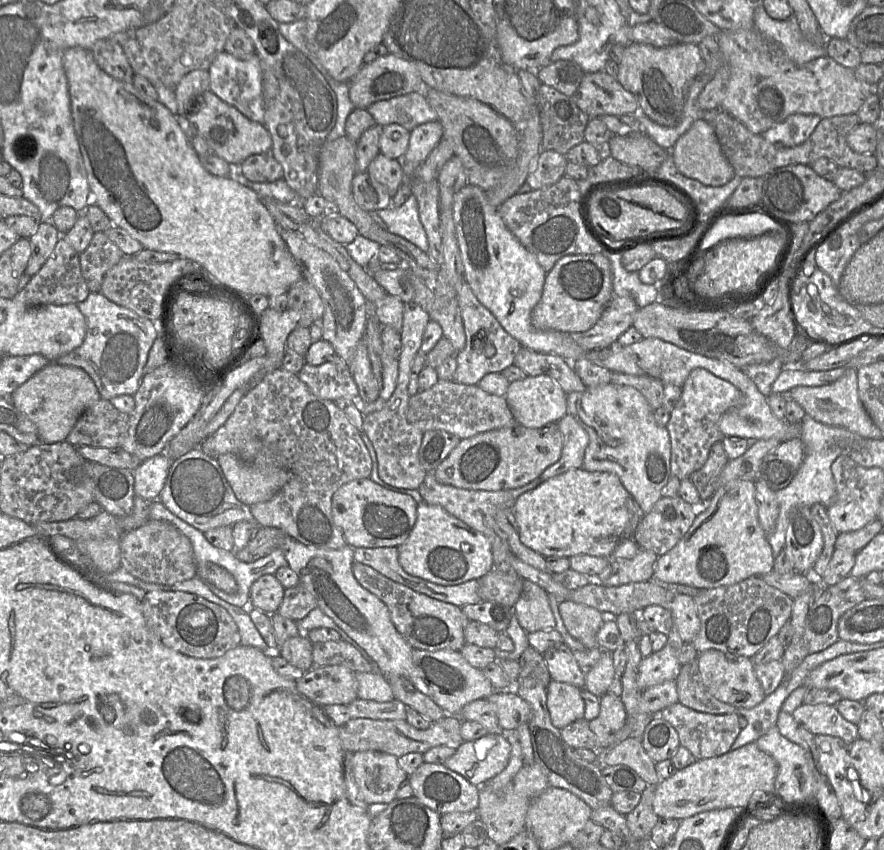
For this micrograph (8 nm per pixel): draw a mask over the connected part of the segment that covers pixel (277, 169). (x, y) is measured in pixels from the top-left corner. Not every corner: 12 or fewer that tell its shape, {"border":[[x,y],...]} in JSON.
{"border":[[270,152],[247,157],[237,169],[252,182],[282,179]]}

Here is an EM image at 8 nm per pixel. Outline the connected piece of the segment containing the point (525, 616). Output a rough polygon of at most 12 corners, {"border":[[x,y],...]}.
{"border":[[523,581],[513,610],[527,633],[555,629],[548,593]]}

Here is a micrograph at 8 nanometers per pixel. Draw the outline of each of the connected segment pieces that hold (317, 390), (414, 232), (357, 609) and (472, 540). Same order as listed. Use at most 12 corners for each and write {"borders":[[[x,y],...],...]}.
{"borders":[[[340,357],[297,375],[321,399],[359,401],[349,364]],[[418,203],[370,211],[383,229],[429,252]],[[354,548],[281,549],[318,608],[383,675],[409,677],[413,648],[352,571]],[[418,503],[398,549],[406,573],[442,586],[493,569],[489,538]]]}

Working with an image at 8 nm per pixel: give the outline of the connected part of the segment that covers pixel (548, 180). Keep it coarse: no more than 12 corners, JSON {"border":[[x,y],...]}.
{"border":[[541,150],[526,182],[548,188],[565,175],[567,158]]}

